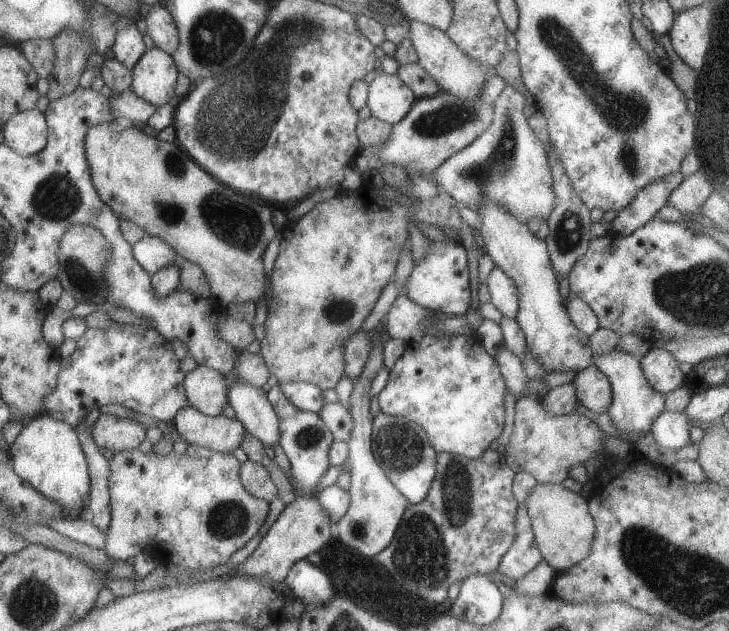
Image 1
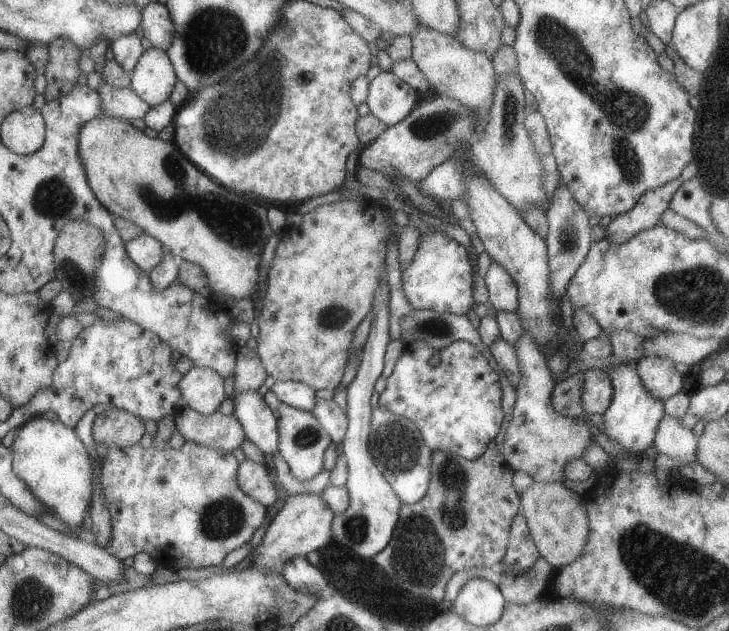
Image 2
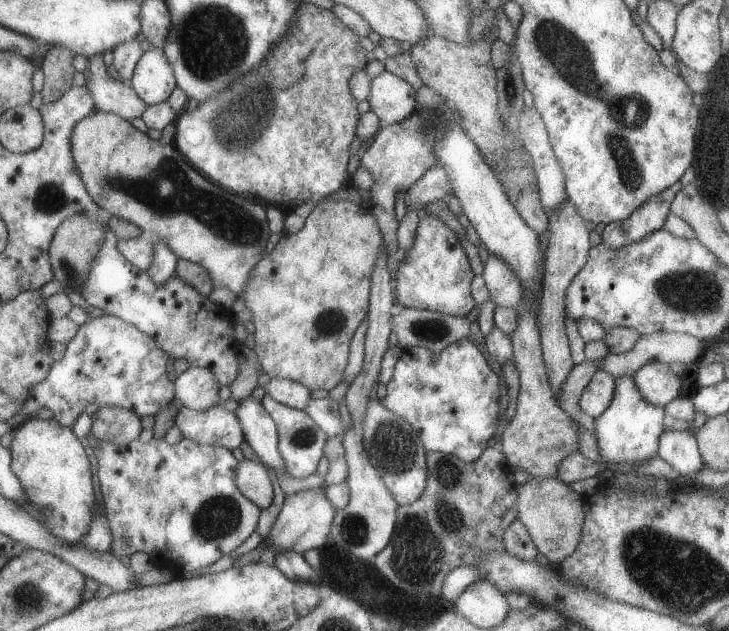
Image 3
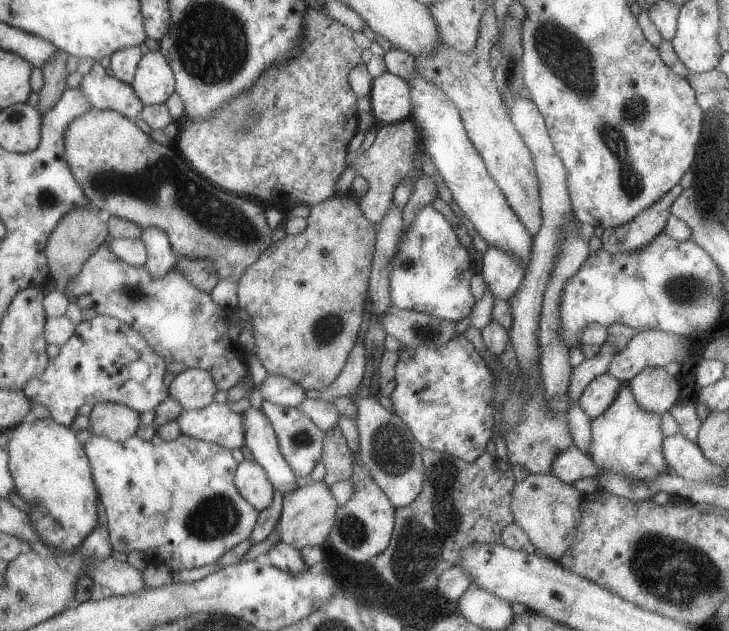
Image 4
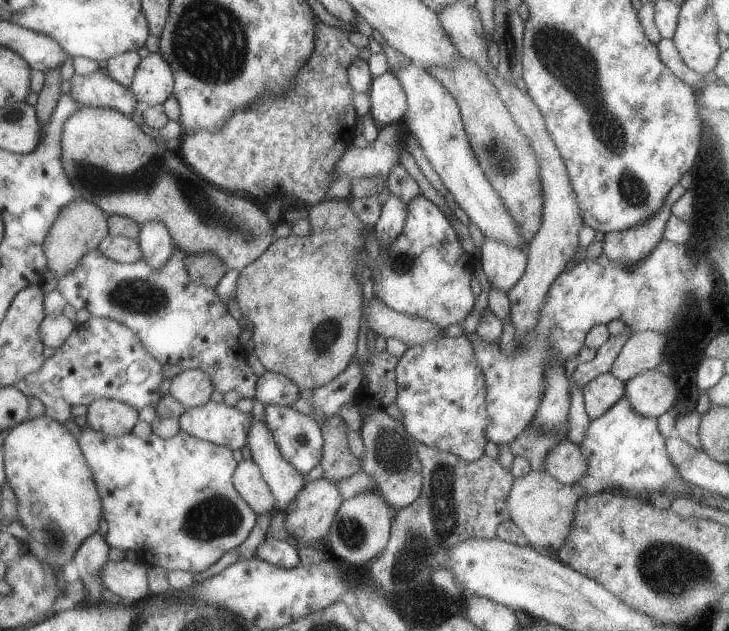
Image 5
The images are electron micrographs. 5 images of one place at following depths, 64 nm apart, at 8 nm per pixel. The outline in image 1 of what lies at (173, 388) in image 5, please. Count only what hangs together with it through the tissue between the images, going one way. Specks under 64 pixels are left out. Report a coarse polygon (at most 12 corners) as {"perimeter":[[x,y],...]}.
{"perimeter":[[198,365],[186,374],[190,406],[211,417],[229,400],[226,376]]}

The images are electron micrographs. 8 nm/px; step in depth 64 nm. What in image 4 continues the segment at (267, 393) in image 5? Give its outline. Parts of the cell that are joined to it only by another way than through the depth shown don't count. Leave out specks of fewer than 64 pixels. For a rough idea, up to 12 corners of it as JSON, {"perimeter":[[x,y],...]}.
{"perimeter":[[280,375],[258,387],[264,399],[298,407],[307,390]]}

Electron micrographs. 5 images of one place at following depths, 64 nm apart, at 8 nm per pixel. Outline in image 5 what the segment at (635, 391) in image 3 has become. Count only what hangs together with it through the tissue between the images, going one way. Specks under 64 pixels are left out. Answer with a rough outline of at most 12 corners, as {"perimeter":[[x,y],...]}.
{"perimeter":[[620,397],[591,420],[581,496],[691,498],[657,418]]}

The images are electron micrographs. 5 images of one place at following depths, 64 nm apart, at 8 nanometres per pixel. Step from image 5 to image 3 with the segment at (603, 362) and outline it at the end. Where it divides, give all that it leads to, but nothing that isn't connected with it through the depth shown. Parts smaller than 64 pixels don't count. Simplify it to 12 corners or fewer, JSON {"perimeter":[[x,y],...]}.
{"perimeter":[[599,362],[574,367],[557,392],[557,403],[574,422],[595,434],[595,419],[579,402]]}

